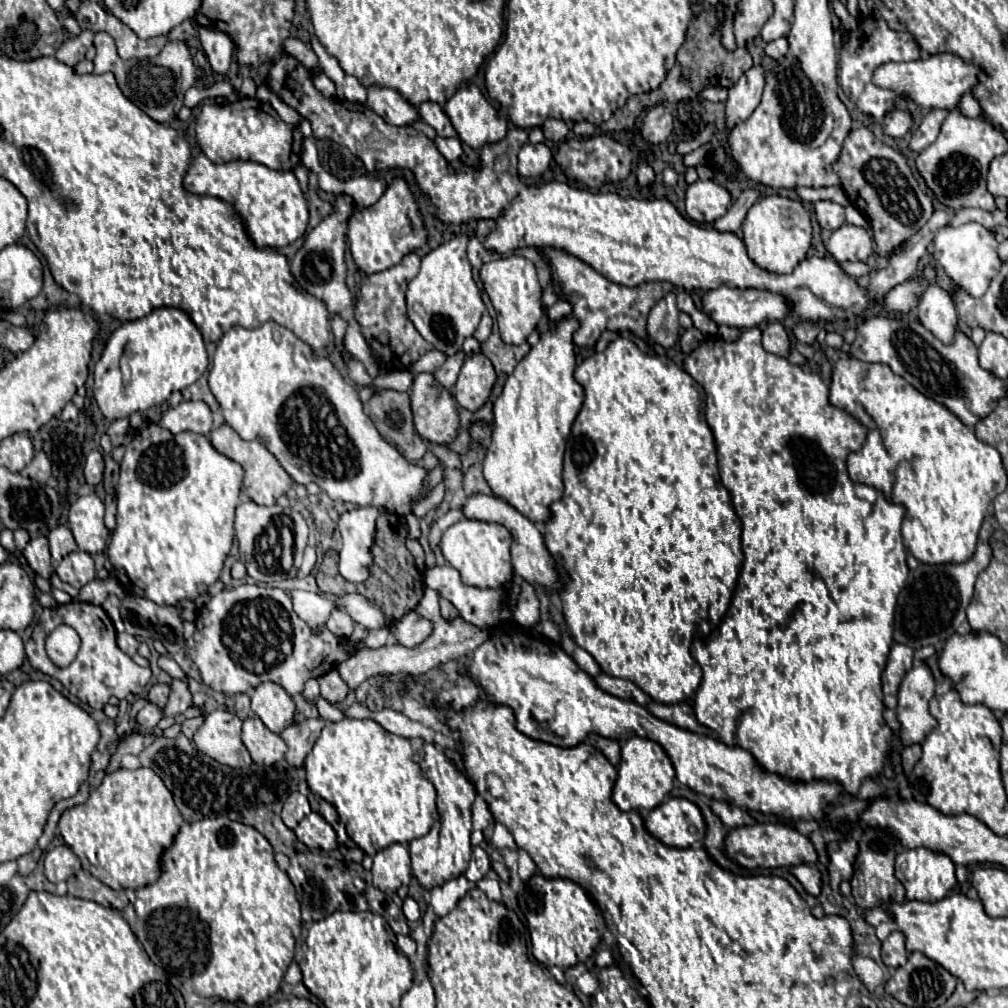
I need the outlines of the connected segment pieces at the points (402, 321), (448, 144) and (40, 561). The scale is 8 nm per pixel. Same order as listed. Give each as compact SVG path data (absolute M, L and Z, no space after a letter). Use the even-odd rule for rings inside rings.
M412 252L406 254L398 266L378 274L370 274L362 282L360 298L356 302L356 320L362 328L362 336L366 344L372 350L374 360L380 364L382 370L404 370L404 368L408 370L416 360L420 360L428 350L432 350L432 344L428 344L418 334L414 324L406 316L404 292L408 282L418 274L418 268L420 268L420 258Z
M436 138L434 144L436 144L436 148L442 152L442 156L450 164L460 160L460 156L462 156L462 142L460 142L460 138Z
M44 536L34 538L28 542L28 546L24 548L24 558L30 564L30 568L42 576L44 580L50 582L54 570L52 570L52 562L50 562L50 552L48 552L48 540Z

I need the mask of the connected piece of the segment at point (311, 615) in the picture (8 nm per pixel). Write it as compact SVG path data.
M294 590L290 596L292 596L292 602L294 602L296 614L302 620L306 620L312 628L320 628L326 622L326 618L330 616L330 612L336 610L334 600L330 600L322 594Z

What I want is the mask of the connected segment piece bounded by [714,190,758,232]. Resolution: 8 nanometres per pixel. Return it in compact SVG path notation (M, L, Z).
M744 190L740 194L740 198L728 208L728 212L714 222L714 228L718 232L736 232L742 226L742 222L746 218L746 212L756 202L756 198L758 198L756 190Z

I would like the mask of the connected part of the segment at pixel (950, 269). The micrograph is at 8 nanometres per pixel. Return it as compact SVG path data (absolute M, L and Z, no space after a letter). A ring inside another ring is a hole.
M968 222L960 226L946 226L940 228L934 236L934 252L932 258L936 266L940 266L948 278L952 280L952 286L968 292L974 298L982 298L990 280L998 274L1002 260L998 258L998 242L992 236L990 230L986 230L978 222Z

